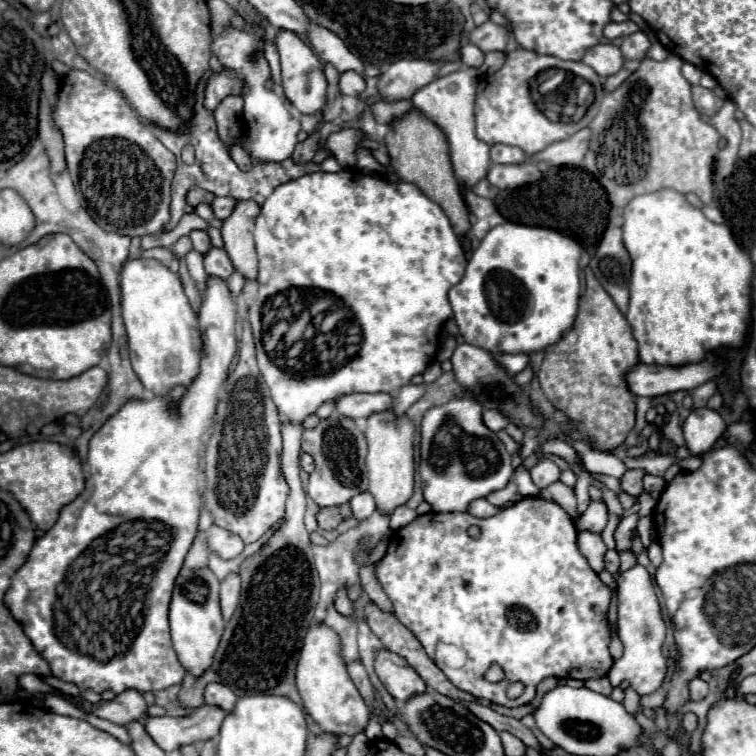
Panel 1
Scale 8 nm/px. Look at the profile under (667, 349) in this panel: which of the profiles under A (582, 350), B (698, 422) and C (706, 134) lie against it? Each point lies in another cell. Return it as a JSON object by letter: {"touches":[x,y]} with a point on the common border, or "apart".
{"A":{"touches":[634,337]},"B":"apart","C":{"touches":[653,191]}}

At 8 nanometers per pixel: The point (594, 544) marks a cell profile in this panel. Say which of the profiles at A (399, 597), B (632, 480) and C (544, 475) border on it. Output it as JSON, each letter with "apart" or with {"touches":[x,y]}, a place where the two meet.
{"A":{"touches":[584,555]},"B":"apart","C":"apart"}

